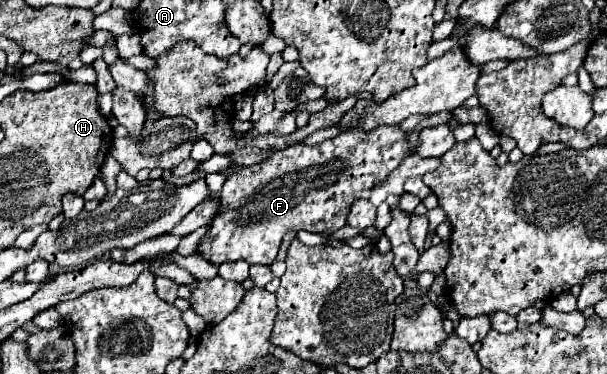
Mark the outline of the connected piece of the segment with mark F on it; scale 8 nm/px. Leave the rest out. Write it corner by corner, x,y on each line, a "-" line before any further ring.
380,126
376,130
350,130
342,132
340,136
326,140
322,144
306,146
290,146
278,154
274,154
270,160
250,166
250,168
240,168
234,170
224,168
222,174
226,174
226,182
222,186
222,196
220,196
220,210
210,226
210,230
200,238
198,248
194,254
202,256
204,260
212,264
222,264
222,262
236,262
236,260
246,260
248,264
272,264
280,240
288,230
308,230
314,234
330,236
338,228
346,226
346,214
350,212
350,206
354,200
360,198
370,198
370,190
386,180
386,174
394,170
404,158
408,158
408,140
406,132
402,132
398,126

